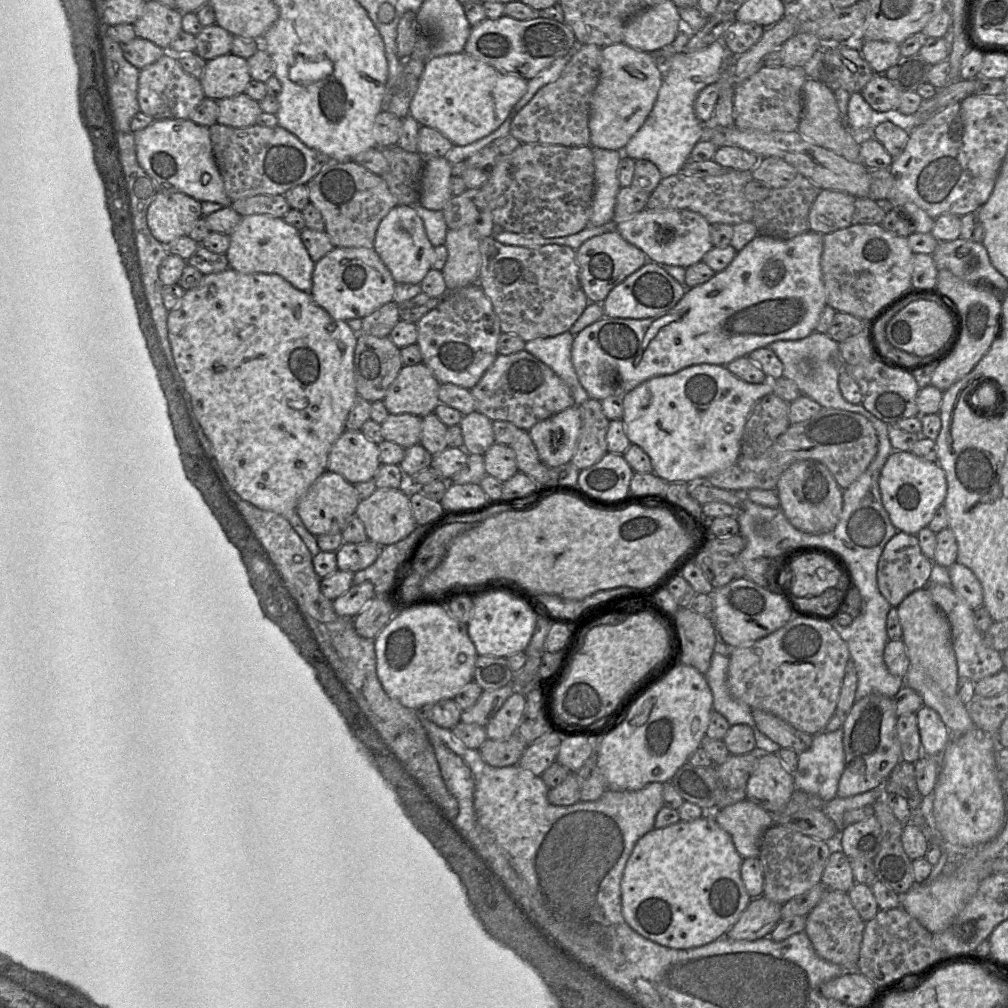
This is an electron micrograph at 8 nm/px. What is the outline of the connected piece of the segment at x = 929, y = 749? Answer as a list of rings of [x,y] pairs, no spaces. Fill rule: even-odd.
[[[923,705],[917,712],[922,756],[938,757],[951,740],[951,732],[934,709]]]

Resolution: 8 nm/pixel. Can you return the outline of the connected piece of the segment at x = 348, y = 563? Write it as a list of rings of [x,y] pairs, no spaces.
[[[371,541],[343,543],[336,551],[338,569],[353,573],[363,570],[376,561],[381,548]]]

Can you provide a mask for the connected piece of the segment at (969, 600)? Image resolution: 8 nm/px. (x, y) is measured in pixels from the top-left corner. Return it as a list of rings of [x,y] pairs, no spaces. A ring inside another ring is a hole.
[[[956,562],[949,567],[949,576],[954,590],[971,608],[976,609],[983,605],[983,588],[972,570]]]

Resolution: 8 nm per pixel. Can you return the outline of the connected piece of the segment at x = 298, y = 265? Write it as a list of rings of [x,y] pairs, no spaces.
[[[263,214],[243,216],[230,234],[226,256],[229,268],[237,272],[278,274],[301,291],[310,293],[312,289],[315,262],[301,240],[300,231],[283,218]]]

